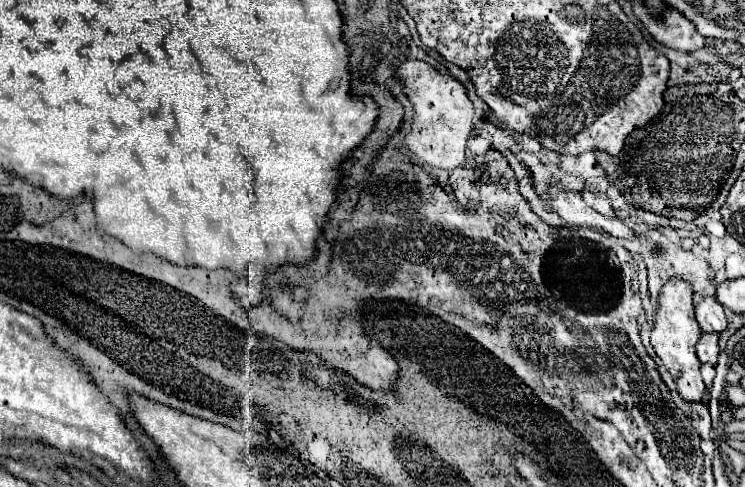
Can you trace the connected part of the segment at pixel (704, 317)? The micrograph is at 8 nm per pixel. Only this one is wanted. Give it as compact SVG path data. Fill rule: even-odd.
M708 297L696 305L696 321L704 333L722 333L726 329L724 309L714 297Z

